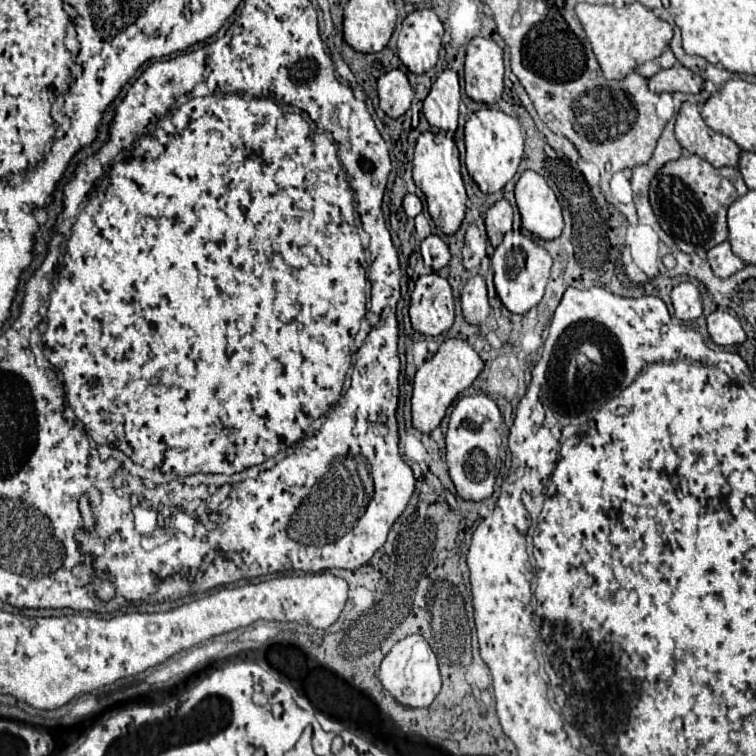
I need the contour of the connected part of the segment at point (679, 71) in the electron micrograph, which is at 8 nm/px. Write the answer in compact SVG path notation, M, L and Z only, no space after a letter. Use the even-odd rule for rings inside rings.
M672 66L668 70L660 70L652 78L648 78L648 88L656 94L660 92L686 92L686 94L698 94L702 90L702 78L688 70L686 66Z

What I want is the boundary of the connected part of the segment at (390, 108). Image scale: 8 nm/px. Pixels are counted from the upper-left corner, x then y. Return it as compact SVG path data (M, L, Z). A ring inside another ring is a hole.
M390 70L378 78L380 108L390 118L400 118L412 104L414 90L402 70Z

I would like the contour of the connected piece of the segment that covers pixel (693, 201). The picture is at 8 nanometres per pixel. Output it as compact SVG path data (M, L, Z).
M680 156L678 160L668 162L652 180L650 184L650 204L654 208L654 214L662 226L662 230L674 238L676 246L682 252L696 252L696 250L710 250L724 240L728 240L728 222L726 222L726 210L728 206L744 196L748 192L744 178L738 168L714 168L710 162L706 162L700 156Z

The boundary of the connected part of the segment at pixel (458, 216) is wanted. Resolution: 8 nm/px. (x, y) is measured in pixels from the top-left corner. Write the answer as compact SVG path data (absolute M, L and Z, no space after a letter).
M422 132L416 148L414 148L414 158L412 161L412 175L416 186L424 192L426 196L426 208L434 220L434 224L444 232L444 234L454 234L458 226L464 220L466 214L466 190L460 174L460 158L458 158L458 148L454 140L446 138L446 134L434 134L434 132Z

